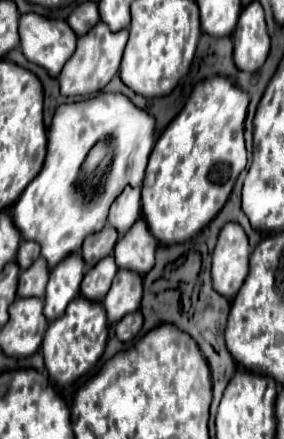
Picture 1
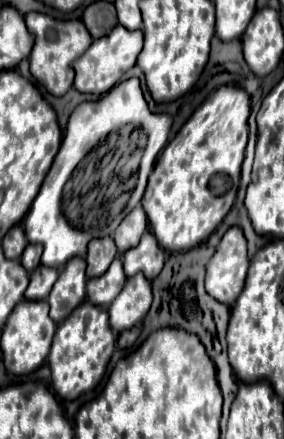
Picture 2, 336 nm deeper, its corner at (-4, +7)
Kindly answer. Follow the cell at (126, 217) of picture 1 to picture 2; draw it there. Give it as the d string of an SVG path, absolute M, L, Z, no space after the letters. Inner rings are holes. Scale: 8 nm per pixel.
M136 206L120 224L120 228L114 232L114 242L118 246L118 252L124 254L126 250L134 248L140 242L140 236L148 230L148 218L142 206Z

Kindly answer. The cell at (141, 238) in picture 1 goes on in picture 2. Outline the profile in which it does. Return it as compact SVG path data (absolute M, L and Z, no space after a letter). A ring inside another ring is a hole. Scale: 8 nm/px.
M144 232L140 244L136 248L132 248L132 252L126 252L122 256L126 276L130 278L130 276L142 272L146 276L146 280L154 280L160 274L164 260L166 260L164 250L158 246L156 238L150 232Z

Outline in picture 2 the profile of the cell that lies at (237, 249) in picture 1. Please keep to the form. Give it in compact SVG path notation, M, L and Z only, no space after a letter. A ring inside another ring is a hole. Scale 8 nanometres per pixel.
M232 226L206 264L206 292L218 302L232 306L244 288L246 270L246 238L238 226Z

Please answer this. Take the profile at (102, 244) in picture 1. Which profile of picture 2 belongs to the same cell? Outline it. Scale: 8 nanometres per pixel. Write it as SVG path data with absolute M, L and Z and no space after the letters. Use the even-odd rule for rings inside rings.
M112 238L92 240L92 244L88 244L88 256L86 256L88 270L86 270L86 276L88 278L102 276L116 256L118 256L118 250L116 250L116 244L114 244Z

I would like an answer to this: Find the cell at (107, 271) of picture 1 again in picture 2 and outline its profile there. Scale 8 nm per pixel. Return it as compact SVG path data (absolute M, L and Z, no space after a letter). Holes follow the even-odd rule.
M116 258L108 272L104 272L104 276L98 276L96 280L88 280L86 284L86 294L88 300L96 306L108 308L112 304L112 300L120 294L120 290L126 284L126 274L122 270L122 260Z

